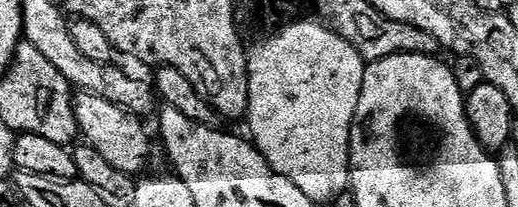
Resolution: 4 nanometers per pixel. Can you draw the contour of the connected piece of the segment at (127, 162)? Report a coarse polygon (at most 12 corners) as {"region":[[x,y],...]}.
{"region":[[84,92],[80,137],[111,168],[134,176],[149,162],[138,115]]}

